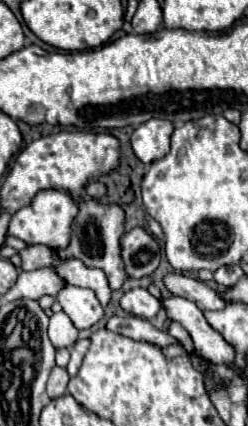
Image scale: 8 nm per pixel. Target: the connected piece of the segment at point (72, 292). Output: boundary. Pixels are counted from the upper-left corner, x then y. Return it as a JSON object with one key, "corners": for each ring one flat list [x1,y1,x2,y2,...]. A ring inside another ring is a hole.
{"corners":[[65,286,59,292,57,302,63,306,63,312,69,316,73,326,79,330,91,328,95,322,103,318,103,308,89,288]]}

